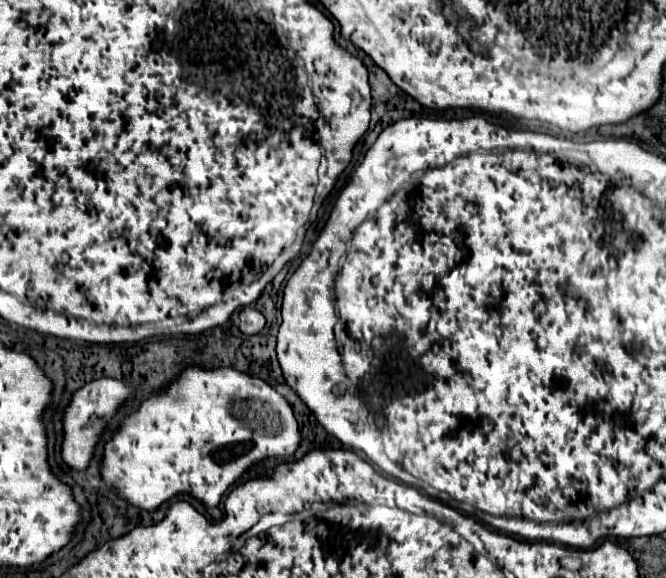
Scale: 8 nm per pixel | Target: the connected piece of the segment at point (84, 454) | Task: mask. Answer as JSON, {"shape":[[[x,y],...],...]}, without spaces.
{"shape":[[[100,378],[100,380],[88,382],[72,394],[72,400],[64,408],[64,416],[62,416],[62,430],[64,430],[62,462],[66,466],[70,466],[76,472],[80,472],[88,466],[92,452],[94,452],[94,446],[98,442],[98,436],[104,432],[112,414],[118,410],[118,406],[130,394],[132,394],[132,388],[120,380],[114,380],[114,378]]]}

